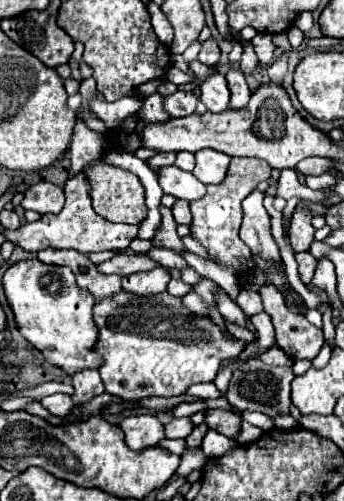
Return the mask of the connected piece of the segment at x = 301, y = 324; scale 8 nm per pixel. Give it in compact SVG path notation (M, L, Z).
M272 283L260 287L264 311L272 317L276 329L276 345L292 359L314 359L324 345L322 331L308 323L304 315L294 315L286 309L282 295Z

